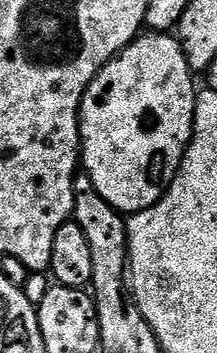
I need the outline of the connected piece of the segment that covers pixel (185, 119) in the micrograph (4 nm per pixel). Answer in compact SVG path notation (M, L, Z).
M142 33L125 47L101 72L91 81L91 85L85 90L85 95L81 99L81 163L84 174L91 177L93 190L99 192L103 201L107 201L116 211L124 213L126 216L139 213L151 205L155 205L165 196L165 190L171 185L175 173L185 156L185 150L189 147L189 142L193 136L193 118L197 108L198 92L193 91L194 72L189 70L187 57L183 57L183 49L176 38L169 33Z

